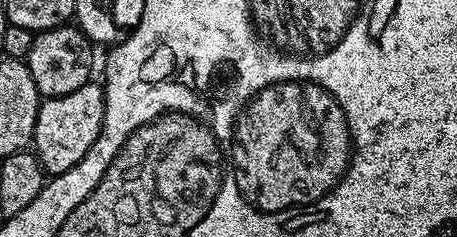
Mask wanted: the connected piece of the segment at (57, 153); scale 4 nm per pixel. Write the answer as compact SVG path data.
M89 82L73 90L73 94L53 96L40 103L33 129L33 151L43 163L44 173L48 177L59 176L75 168L98 138L105 114L105 98L103 84L95 83Z

